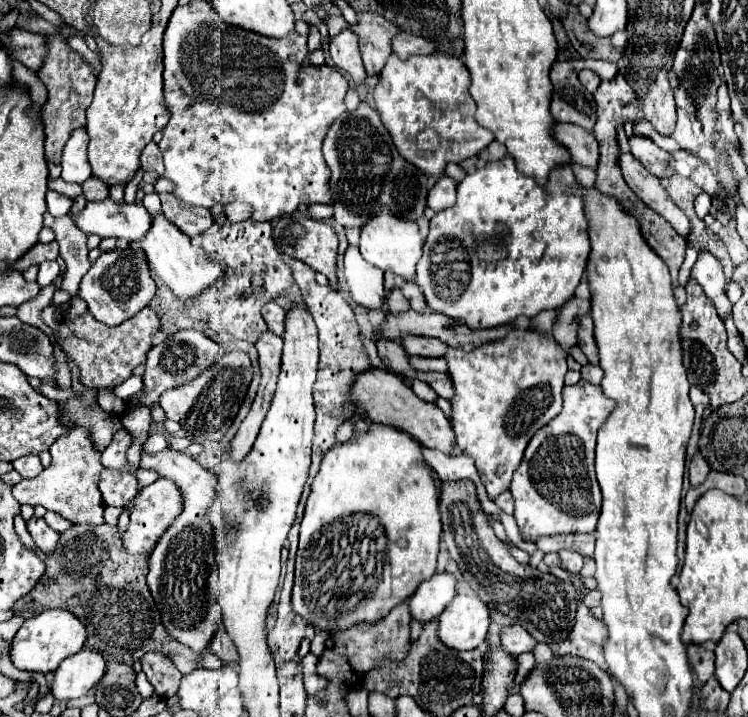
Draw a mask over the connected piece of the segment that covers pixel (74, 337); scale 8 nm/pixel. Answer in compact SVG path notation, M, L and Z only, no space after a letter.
M148 307L136 313L134 319L128 319L118 327L106 327L98 323L94 317L90 317L90 313L86 313L78 319L62 321L60 337L66 353L78 363L80 379L86 387L114 389L116 385L124 383L132 375L132 369L136 365L146 361L146 353L152 347L152 335L158 331L158 327L160 327L160 319Z

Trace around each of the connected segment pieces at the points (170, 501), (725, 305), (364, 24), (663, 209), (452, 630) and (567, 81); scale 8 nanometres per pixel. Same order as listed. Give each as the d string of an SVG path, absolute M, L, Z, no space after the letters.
M160 477L152 485L144 487L136 495L136 505L134 505L134 511L130 513L130 527L124 533L124 537L122 537L124 549L128 553L150 555L152 549L154 549L154 545L158 543L158 537L162 537L162 533L174 523L174 517L178 517L180 511L182 511L182 493L174 485L174 481Z
M700 253L692 269L692 277L712 299L720 319L726 321L732 315L732 303L726 295L726 277L722 273L722 265L718 265L718 259L712 253Z
M358 13L358 23L350 27L360 39L360 51L368 75L378 75L386 57L392 53L392 37L400 33L400 27L390 23L378 13Z
M620 153L620 167L624 173L624 179L628 187L656 213L660 213L664 219L670 221L670 225L680 235L690 235L690 219L670 201L670 195L662 187L660 179L654 177L646 167L632 155L632 153Z
M456 595L438 617L438 639L450 649L470 651L484 643L488 625L490 615L478 595Z
M556 61L550 79L554 83L552 115L560 123L574 123L592 131L596 123L596 101L586 87L578 81L582 61Z

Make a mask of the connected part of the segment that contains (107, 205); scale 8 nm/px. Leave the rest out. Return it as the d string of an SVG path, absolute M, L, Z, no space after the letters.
M108 197L106 201L86 201L86 207L72 221L86 235L98 235L102 239L116 237L130 243L144 237L152 217L142 205L114 203Z

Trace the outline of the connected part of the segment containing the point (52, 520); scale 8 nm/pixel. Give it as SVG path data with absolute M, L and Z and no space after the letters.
M46 511L44 521L46 521L54 531L58 531L58 533L62 533L62 531L66 531L66 529L72 527L70 521L66 521L62 515L58 515L58 513L54 513L54 511Z

